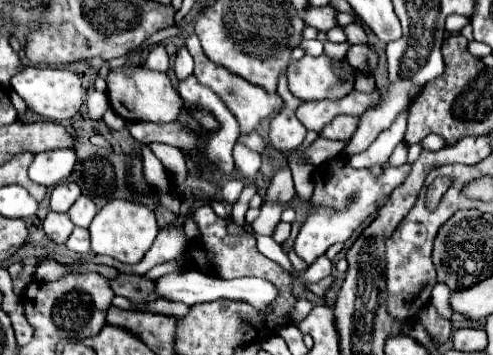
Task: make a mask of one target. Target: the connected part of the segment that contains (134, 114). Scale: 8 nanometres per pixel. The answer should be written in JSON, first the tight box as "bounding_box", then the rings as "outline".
{"bounding_box":[107,71,183,123],"outline":[[[139,71],[133,77],[125,77],[125,73],[109,73],[107,75],[107,97],[109,97],[113,111],[125,121],[171,123],[179,117],[183,109],[183,99],[173,89],[167,73]]]}

